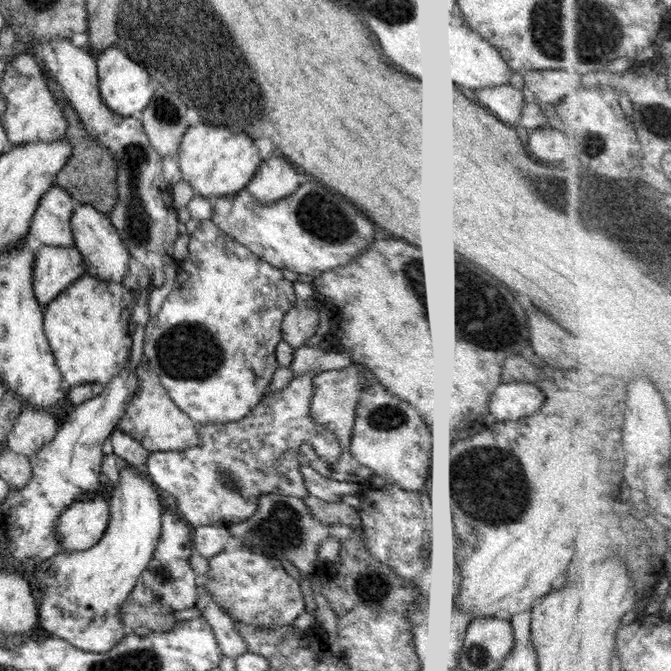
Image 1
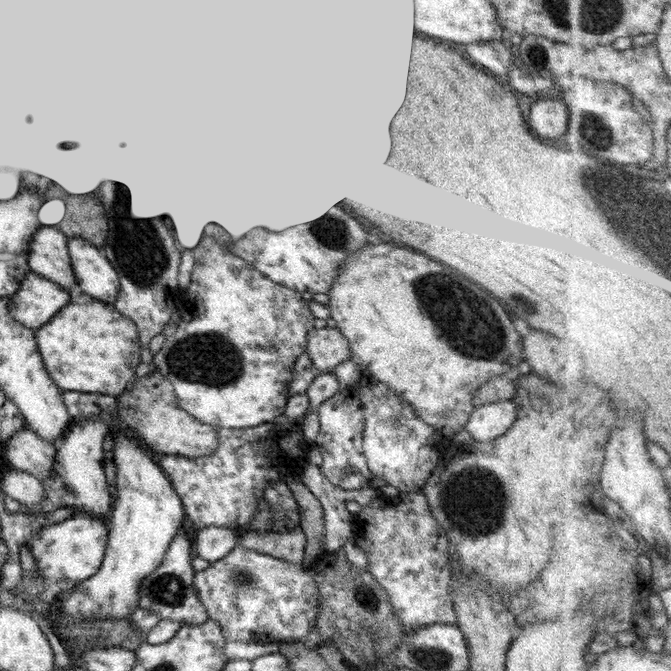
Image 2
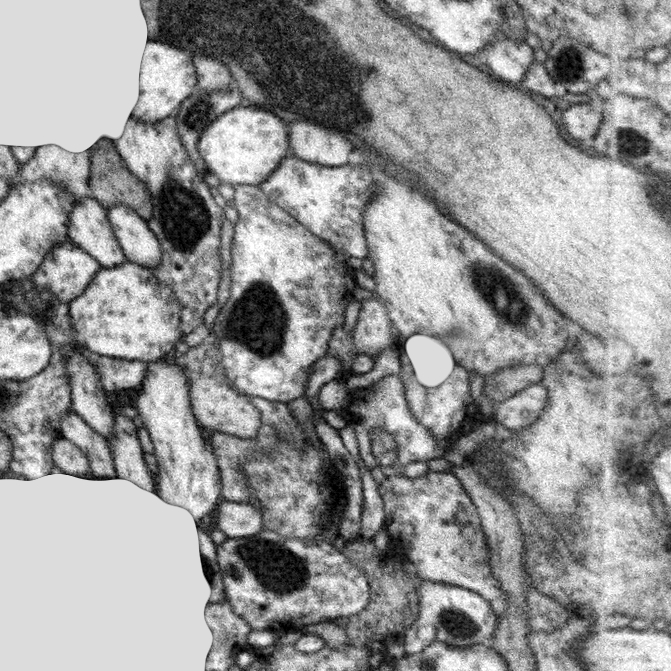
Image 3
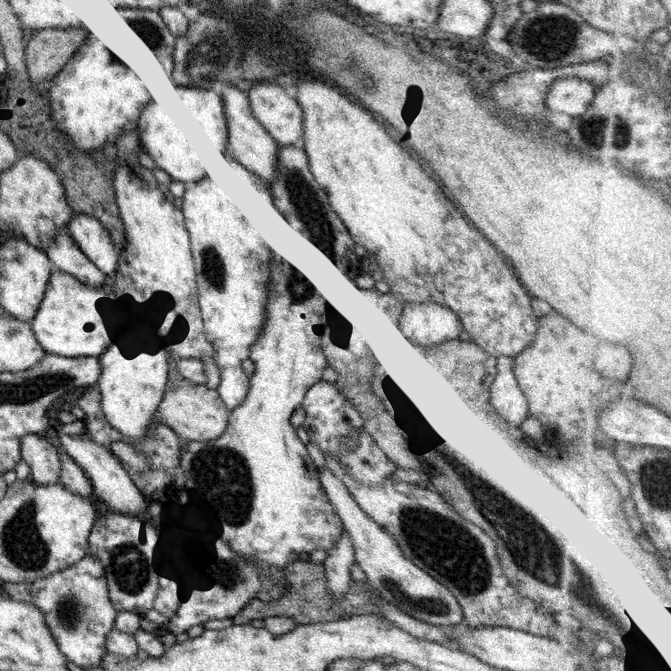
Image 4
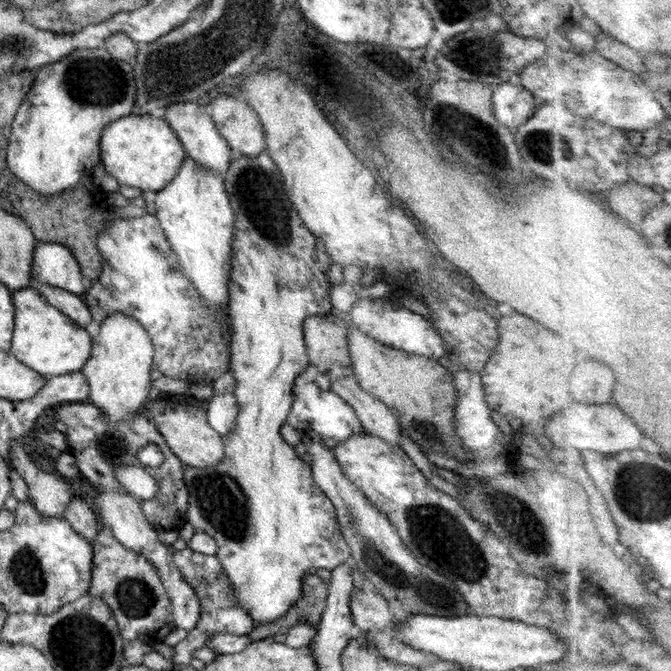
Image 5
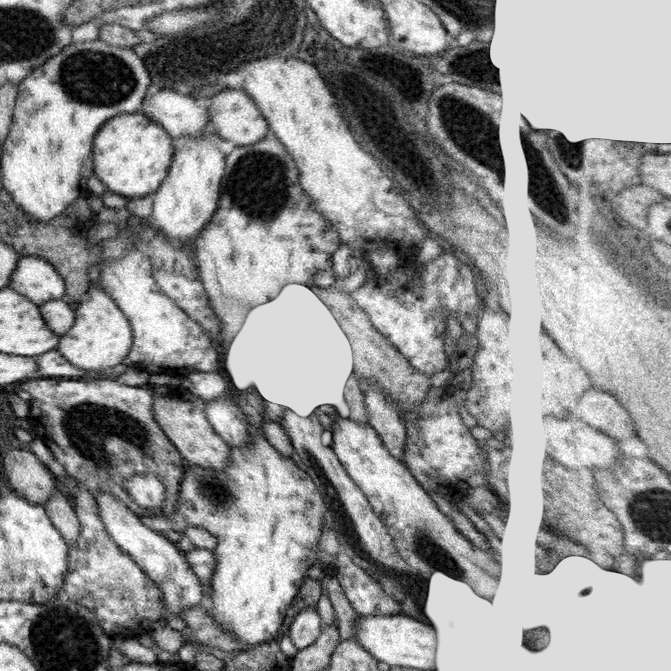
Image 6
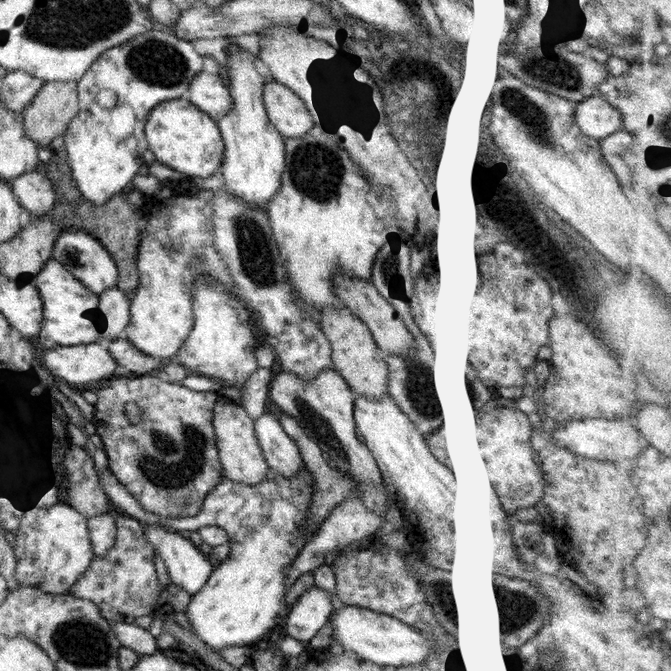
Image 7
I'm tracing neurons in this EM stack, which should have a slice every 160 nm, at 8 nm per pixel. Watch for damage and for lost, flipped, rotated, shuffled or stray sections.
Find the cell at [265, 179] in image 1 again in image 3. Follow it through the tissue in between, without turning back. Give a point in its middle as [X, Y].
[315, 144]

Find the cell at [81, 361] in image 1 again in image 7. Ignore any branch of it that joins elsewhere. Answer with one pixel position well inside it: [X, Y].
[69, 309]

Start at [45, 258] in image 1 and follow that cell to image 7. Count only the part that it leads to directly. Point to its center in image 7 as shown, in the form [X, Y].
[20, 303]

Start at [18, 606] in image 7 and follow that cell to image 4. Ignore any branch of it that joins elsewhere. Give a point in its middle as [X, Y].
[76, 603]

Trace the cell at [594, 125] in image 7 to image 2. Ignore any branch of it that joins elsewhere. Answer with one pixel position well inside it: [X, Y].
[550, 117]

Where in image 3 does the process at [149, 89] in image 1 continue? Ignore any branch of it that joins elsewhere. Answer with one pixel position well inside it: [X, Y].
[150, 80]

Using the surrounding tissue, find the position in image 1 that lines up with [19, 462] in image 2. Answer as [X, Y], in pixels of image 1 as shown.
[17, 457]

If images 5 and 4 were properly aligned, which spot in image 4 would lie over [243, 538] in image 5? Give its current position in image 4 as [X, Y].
[235, 519]

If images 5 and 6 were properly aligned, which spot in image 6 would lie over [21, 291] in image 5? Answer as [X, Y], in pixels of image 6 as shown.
[8, 293]

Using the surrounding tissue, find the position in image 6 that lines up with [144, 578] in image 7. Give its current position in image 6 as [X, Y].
[126, 585]

